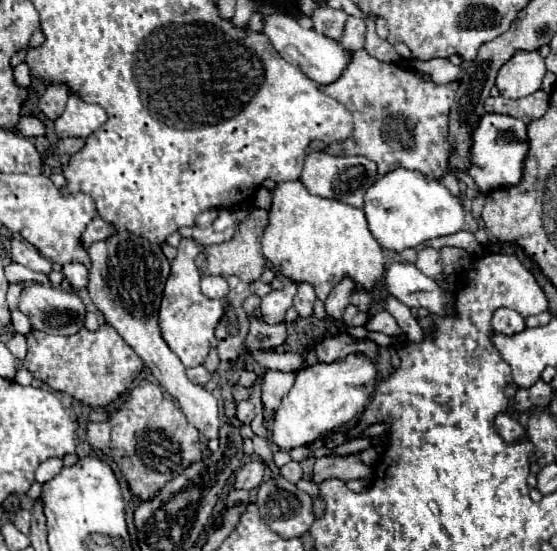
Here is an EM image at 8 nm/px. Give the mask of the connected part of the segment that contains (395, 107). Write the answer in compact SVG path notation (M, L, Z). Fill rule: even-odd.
M355 50L343 76L333 84L321 86L325 94L339 100L353 114L351 136L343 142L331 142L325 152L335 156L367 156L377 164L379 176L403 166L437 180L447 172L447 114L457 88L459 82L437 86L411 68L379 62L365 50Z

